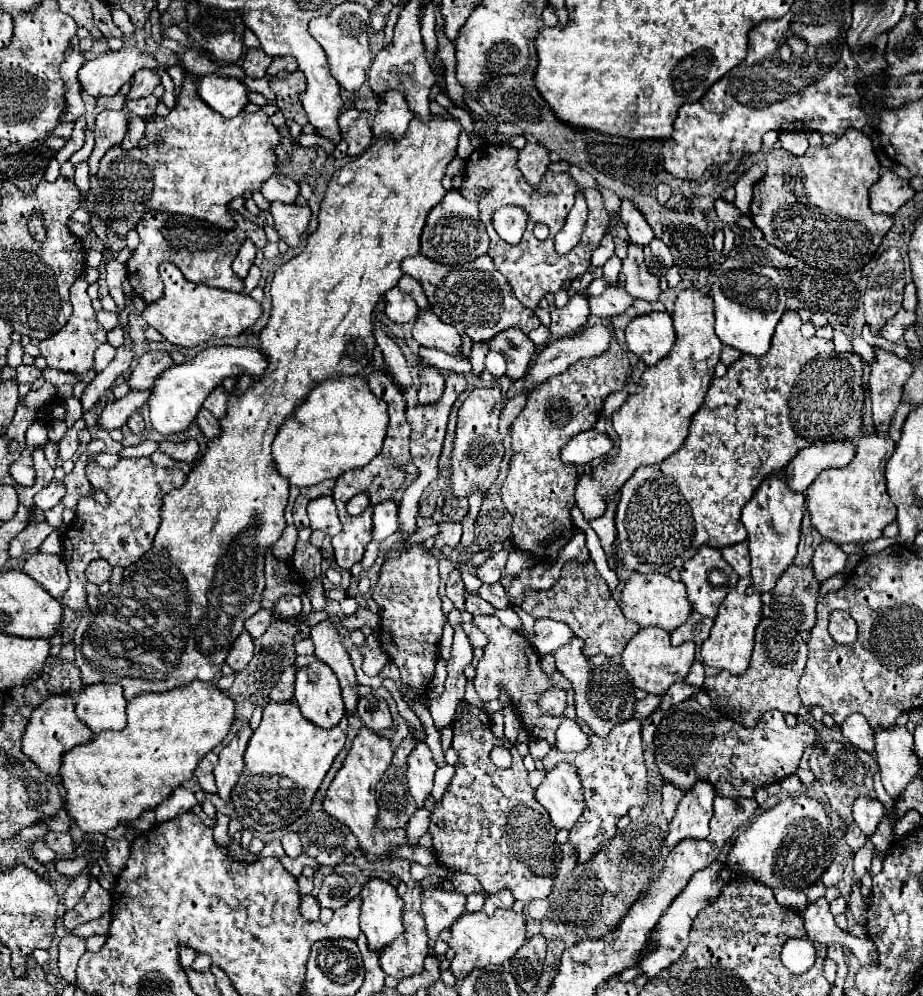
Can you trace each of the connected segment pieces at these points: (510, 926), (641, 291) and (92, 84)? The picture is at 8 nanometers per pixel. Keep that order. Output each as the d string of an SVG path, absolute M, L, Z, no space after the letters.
M496 910L494 916L486 916L484 912L464 912L452 926L450 926L450 940L448 946L454 950L454 960L450 964L450 972L456 978L466 978L470 970L484 968L488 964L502 964L510 960L516 950L526 940L524 928L524 914L514 910Z
M635 244L628 246L626 258L623 260L622 272L626 276L624 288L630 296L642 298L642 300L658 300L660 288L658 288L658 278L646 272L644 263L640 266L639 259L644 261L643 247Z
M132 46L132 48L122 48L122 50L108 50L108 52L104 52L104 54L100 54L100 56L96 56L94 60L88 60L82 68L80 68L80 72L78 72L78 80L80 80L80 84L82 84L82 88L88 92L88 94L92 94L94 98L96 96L114 96L120 88L122 88L123 84L130 81L134 74L138 70L154 70L158 76L160 76L160 82L162 82L162 86L164 86L163 94L163 103L168 106L169 110L172 110L174 107L174 82L172 82L172 78L170 78L170 74L168 74L168 70L166 70L166 66L162 66L154 56L148 56L148 54L144 54L144 52L140 52L136 46Z

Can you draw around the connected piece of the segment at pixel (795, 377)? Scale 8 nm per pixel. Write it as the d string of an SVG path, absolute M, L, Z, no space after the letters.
M786 312L774 332L772 346L762 358L742 354L722 378L714 378L702 408L694 414L690 432L682 448L656 466L640 466L622 486L616 506L616 548L612 556L616 564L636 572L662 572L680 568L696 550L706 544L726 548L746 540L740 522L744 504L754 496L756 488L772 474L778 474L794 458L794 454L814 442L830 442L830 438L858 438L862 434L862 406L866 402L864 362L856 352L838 354L832 340L804 338L800 334L802 320L796 312Z

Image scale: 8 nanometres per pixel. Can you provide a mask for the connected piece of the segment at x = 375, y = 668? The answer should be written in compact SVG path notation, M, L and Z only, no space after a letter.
M366 648L366 654L364 654L364 664L362 664L362 670L364 674L368 676L376 676L384 666L388 664L388 656L380 650L370 650Z

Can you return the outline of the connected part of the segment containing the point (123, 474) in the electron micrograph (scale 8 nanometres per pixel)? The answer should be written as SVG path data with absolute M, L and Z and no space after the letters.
M122 458L116 468L102 468L94 462L86 466L86 478L96 490L104 490L110 498L110 506L100 506L94 498L84 496L76 506L76 520L62 536L64 554L62 560L68 568L70 586L62 594L62 604L80 610L86 606L86 576L84 570L90 560L104 558L112 566L126 568L142 558L154 542L154 534L160 526L162 498L186 482L186 474L178 468L162 468L152 464L150 458Z

